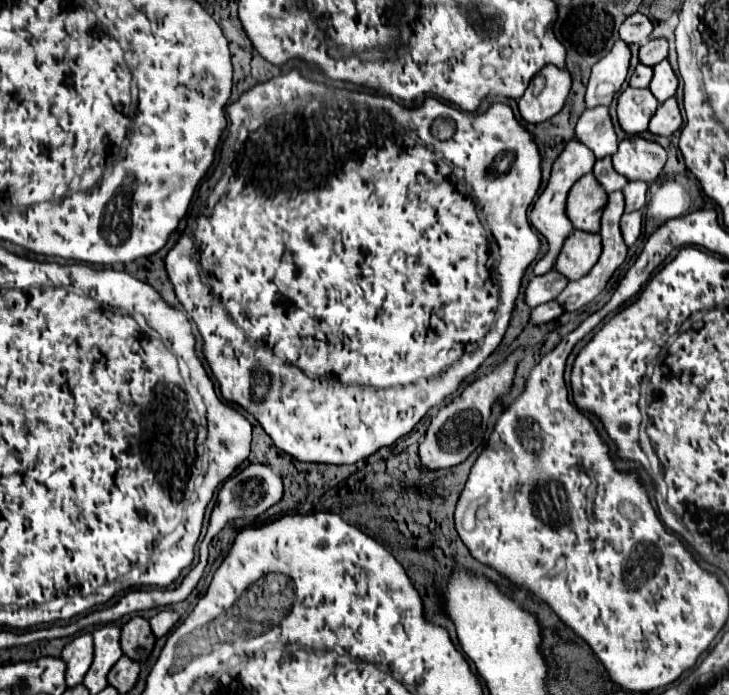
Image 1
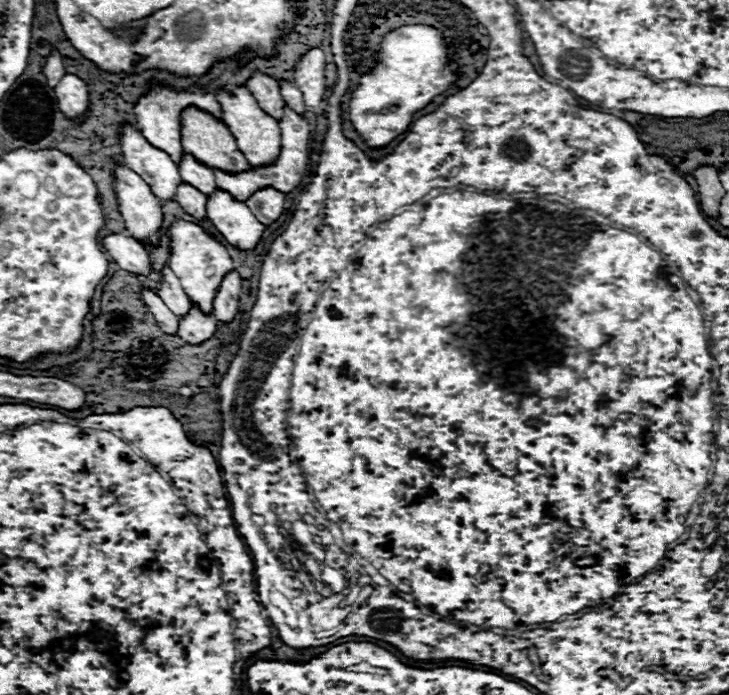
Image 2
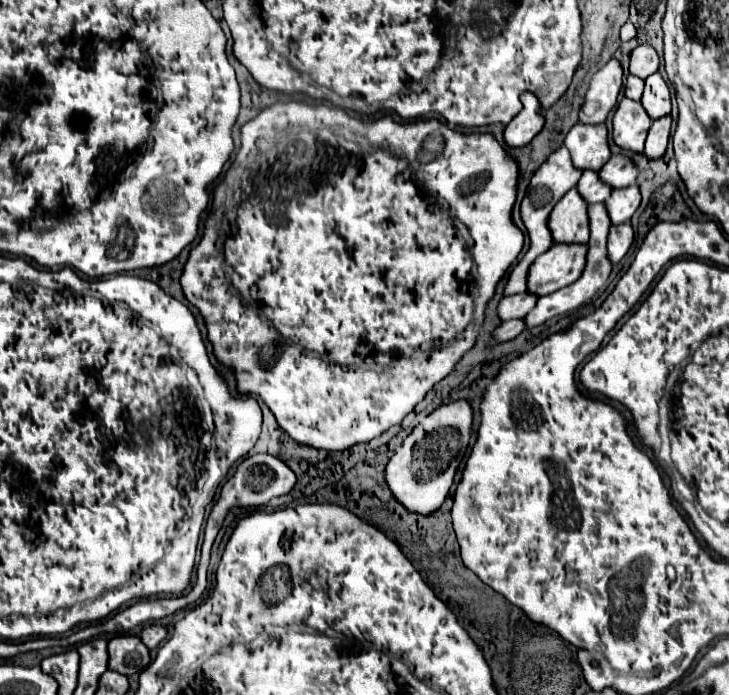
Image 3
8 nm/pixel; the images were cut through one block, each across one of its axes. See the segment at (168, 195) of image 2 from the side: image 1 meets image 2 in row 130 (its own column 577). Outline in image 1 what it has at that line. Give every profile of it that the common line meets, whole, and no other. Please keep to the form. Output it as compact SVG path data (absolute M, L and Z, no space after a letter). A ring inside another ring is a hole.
M606 106L586 110L580 116L576 124L576 140L586 144L596 158L606 158L616 152L618 140Z

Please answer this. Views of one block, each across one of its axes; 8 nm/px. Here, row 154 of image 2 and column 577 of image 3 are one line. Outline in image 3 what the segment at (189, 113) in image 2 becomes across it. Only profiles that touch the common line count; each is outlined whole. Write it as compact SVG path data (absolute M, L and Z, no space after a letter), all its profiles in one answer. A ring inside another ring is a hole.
M576 188L562 196L548 218L548 230L554 244L586 244L590 236L586 208L588 204L578 196Z

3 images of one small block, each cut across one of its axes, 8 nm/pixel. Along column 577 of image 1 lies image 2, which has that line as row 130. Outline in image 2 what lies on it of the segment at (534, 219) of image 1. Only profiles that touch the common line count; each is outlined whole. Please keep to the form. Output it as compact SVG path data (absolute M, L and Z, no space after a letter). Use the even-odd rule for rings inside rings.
M154 88L146 98L142 98L136 104L136 118L138 118L140 132L144 134L144 138L154 148L164 150L172 158L172 162L176 162L176 166L180 164L180 160L184 156L184 148L182 148L182 140L180 140L180 126L182 126L180 114L190 106L212 114L216 120L218 118L224 120L222 118L222 108L212 94L190 94L190 92L174 92L174 90L166 90L166 88Z

